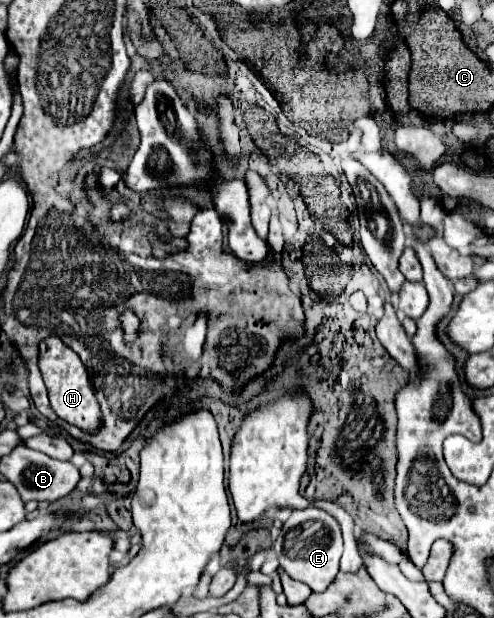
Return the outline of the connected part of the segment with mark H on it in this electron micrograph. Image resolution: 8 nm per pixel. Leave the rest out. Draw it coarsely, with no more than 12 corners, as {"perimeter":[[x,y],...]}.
{"perimeter":[[57,335],[39,341],[39,371],[57,417],[103,429],[79,355]]}

